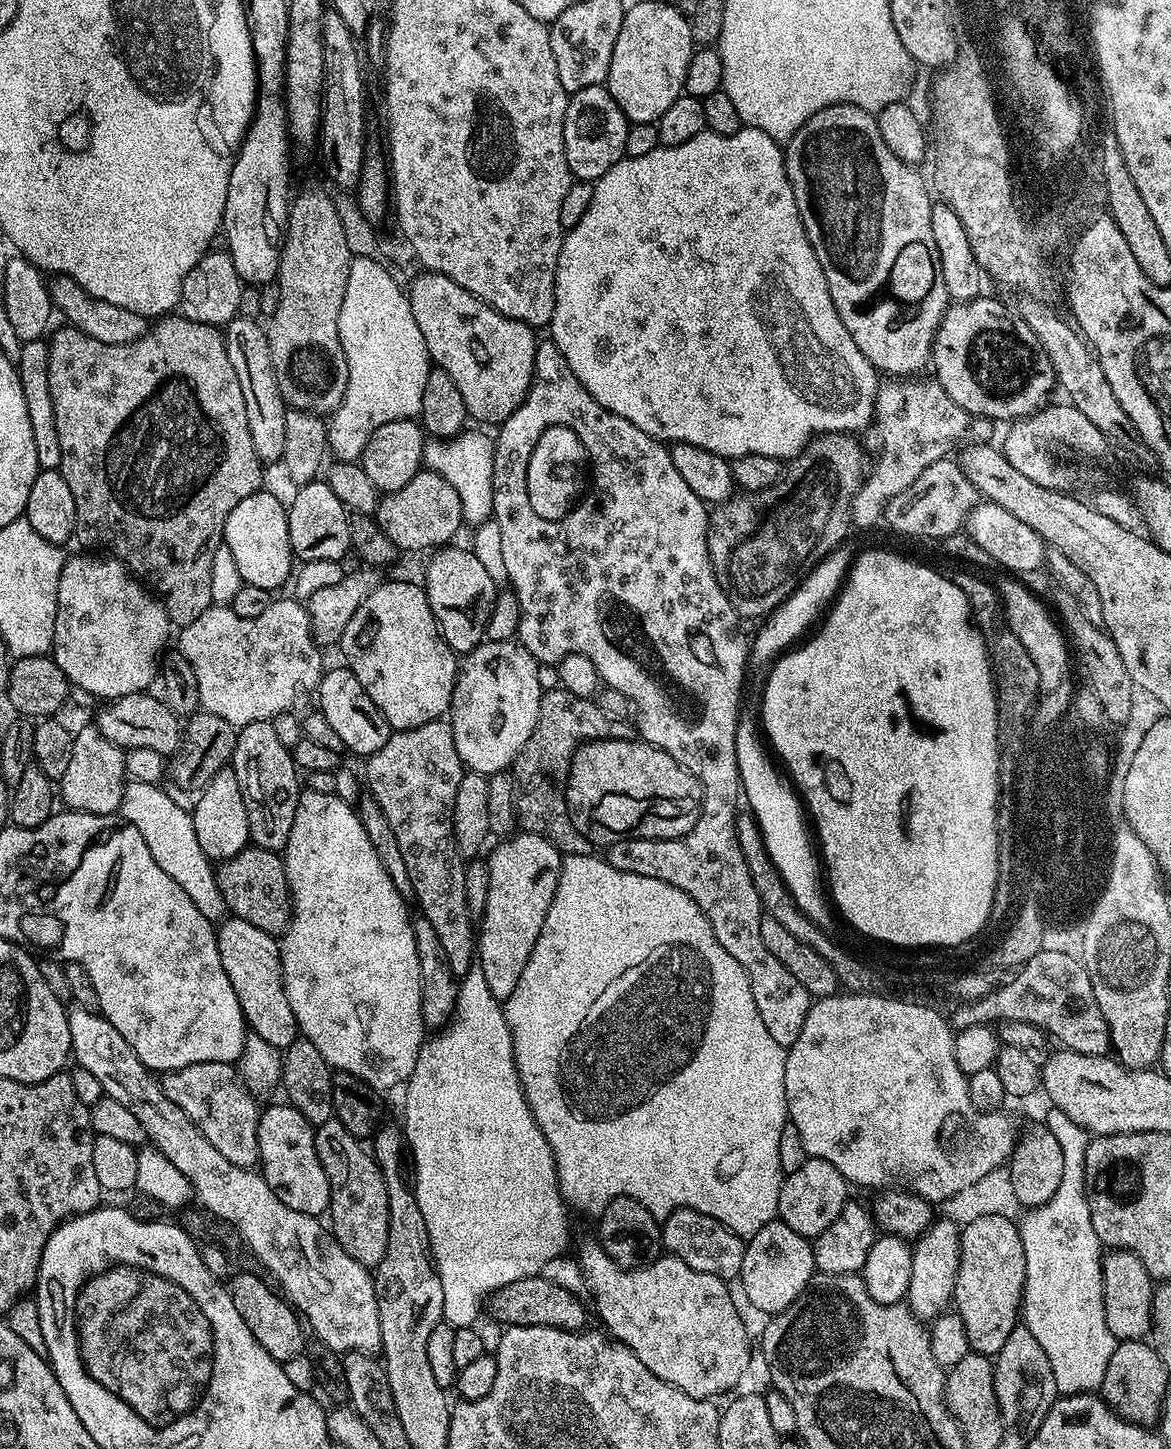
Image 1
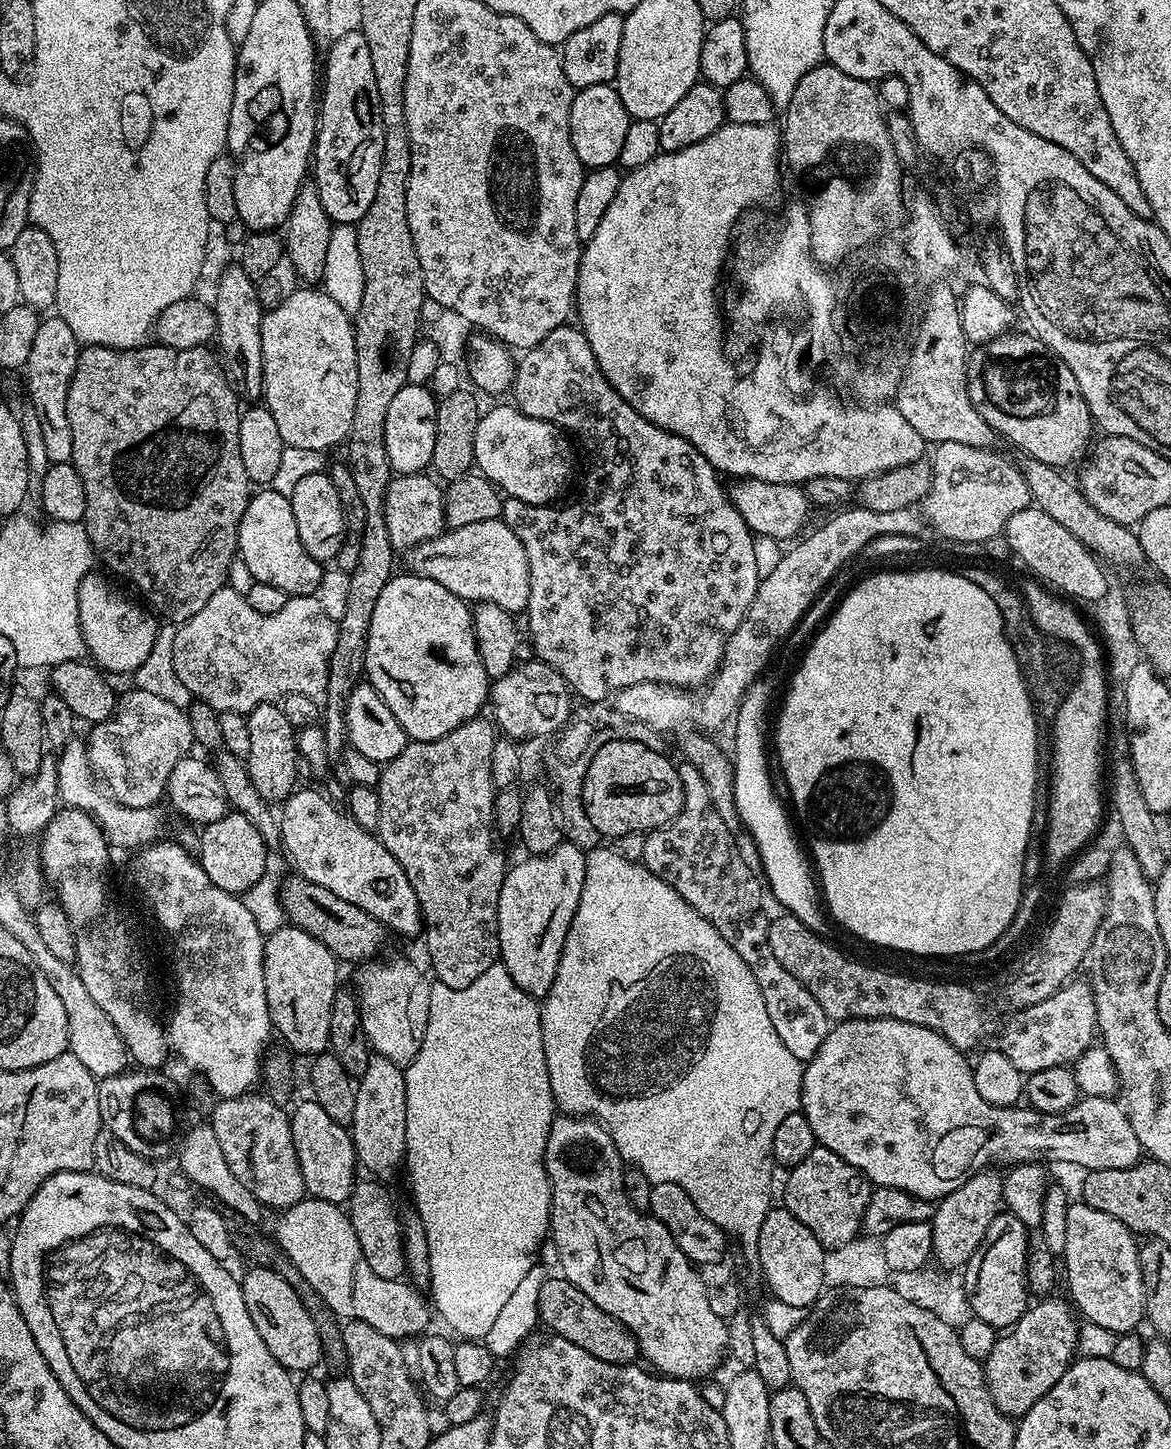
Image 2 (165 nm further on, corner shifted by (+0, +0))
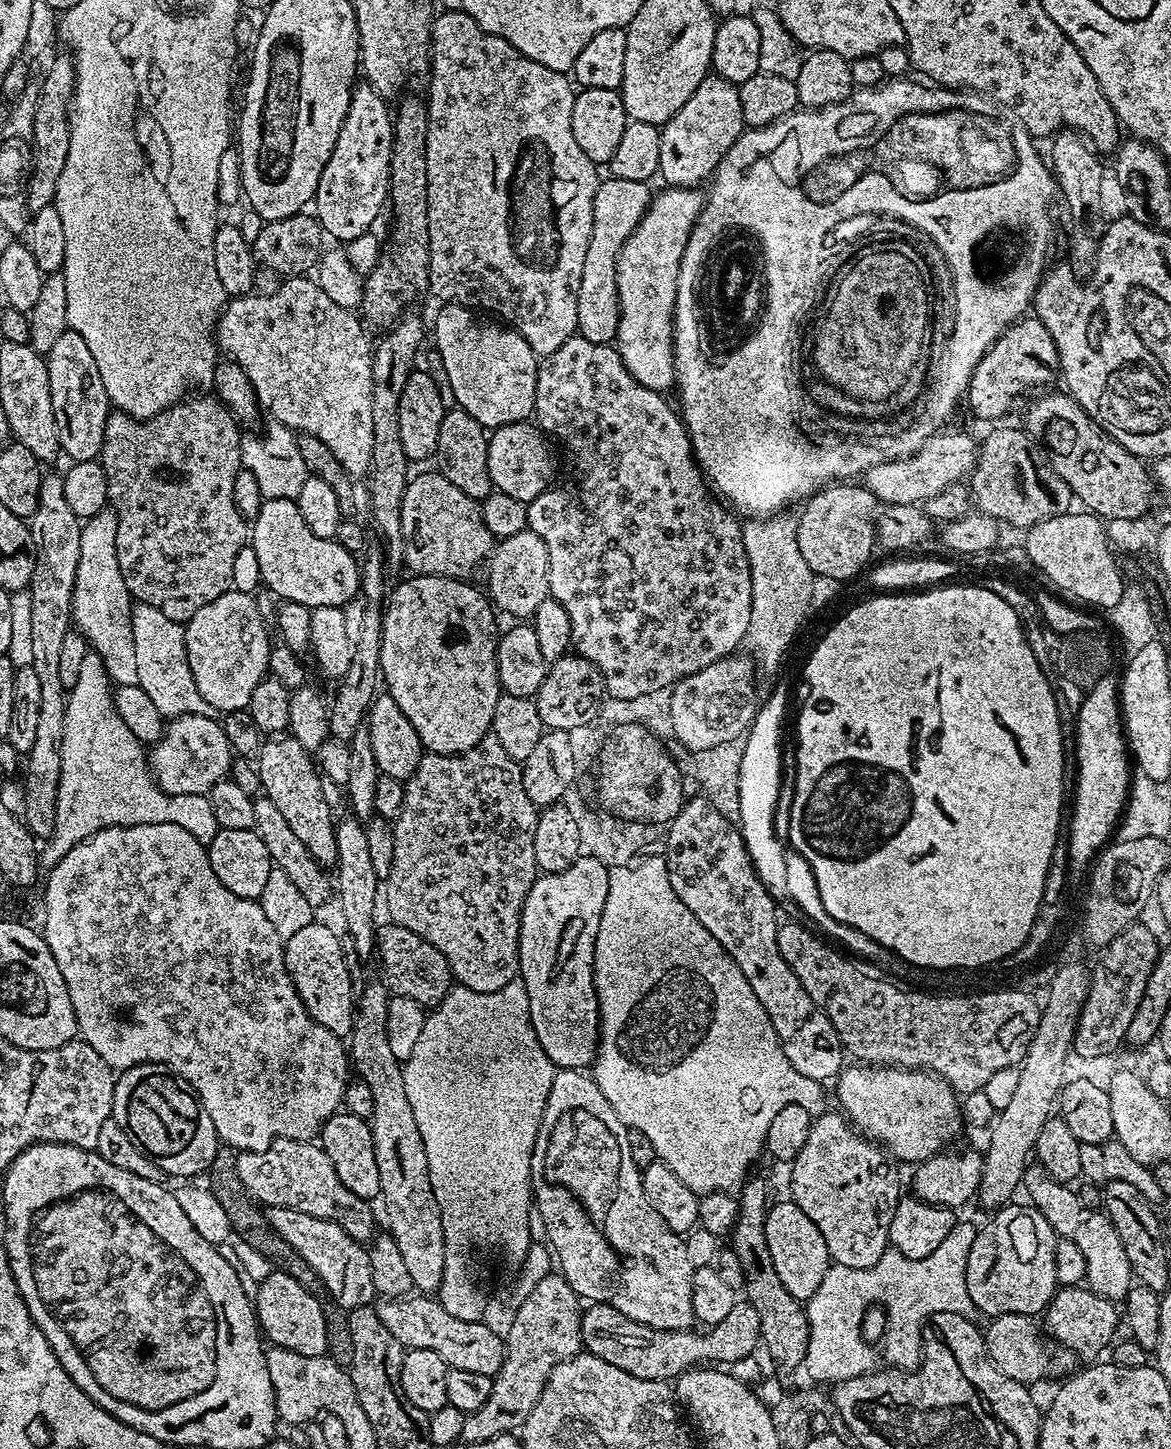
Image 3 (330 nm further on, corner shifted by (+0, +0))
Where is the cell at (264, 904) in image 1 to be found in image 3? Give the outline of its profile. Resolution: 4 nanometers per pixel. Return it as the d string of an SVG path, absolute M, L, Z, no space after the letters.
M384 922L375 929L375 951L380 958L380 968L384 971L382 980L387 984L387 988L392 996L409 996L414 1002L418 1002L420 1007L431 1010L436 1005L441 1004L446 998L446 994L451 992L454 987L452 971L438 946L430 946L426 938L418 938L414 930L406 930L406 926L398 926L391 922Z

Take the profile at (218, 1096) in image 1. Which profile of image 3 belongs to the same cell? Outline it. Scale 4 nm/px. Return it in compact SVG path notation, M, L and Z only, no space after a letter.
M275 1139L264 1152L237 1151L235 1157L238 1178L242 1178L242 1186L253 1201L268 1208L288 1207L316 1218L335 1220L356 1241L368 1242L373 1239L377 1231L373 1205L342 1186L319 1143Z

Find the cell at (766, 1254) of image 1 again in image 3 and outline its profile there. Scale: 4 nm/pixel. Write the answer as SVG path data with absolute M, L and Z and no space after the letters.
M784 1198L771 1205L766 1218L766 1246L770 1246L770 1258L774 1258L774 1270L782 1278L782 1286L790 1290L796 1300L806 1302L822 1286L830 1267L830 1257L826 1250L826 1238L818 1231L818 1226L802 1214L802 1210L791 1199Z

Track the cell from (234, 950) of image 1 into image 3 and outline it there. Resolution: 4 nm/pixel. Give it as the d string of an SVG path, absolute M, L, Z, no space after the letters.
M313 922L284 940L284 961L298 990L298 998L302 998L302 1006L306 1006L310 1018L336 1036L347 1037L355 1021L357 997L343 960L340 936L332 933L326 925Z

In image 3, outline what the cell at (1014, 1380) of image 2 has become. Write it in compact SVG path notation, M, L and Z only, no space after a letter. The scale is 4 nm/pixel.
M1087 1286L1061 1287L1042 1313L1042 1324L1047 1335L1057 1345L1065 1349L1068 1347L1074 1355L1081 1356L1084 1362L1095 1361L1099 1357L1096 1355L1104 1347L1105 1351L1116 1340L1116 1327L1120 1319L1122 1316L1117 1305L1113 1301L1102 1298Z

